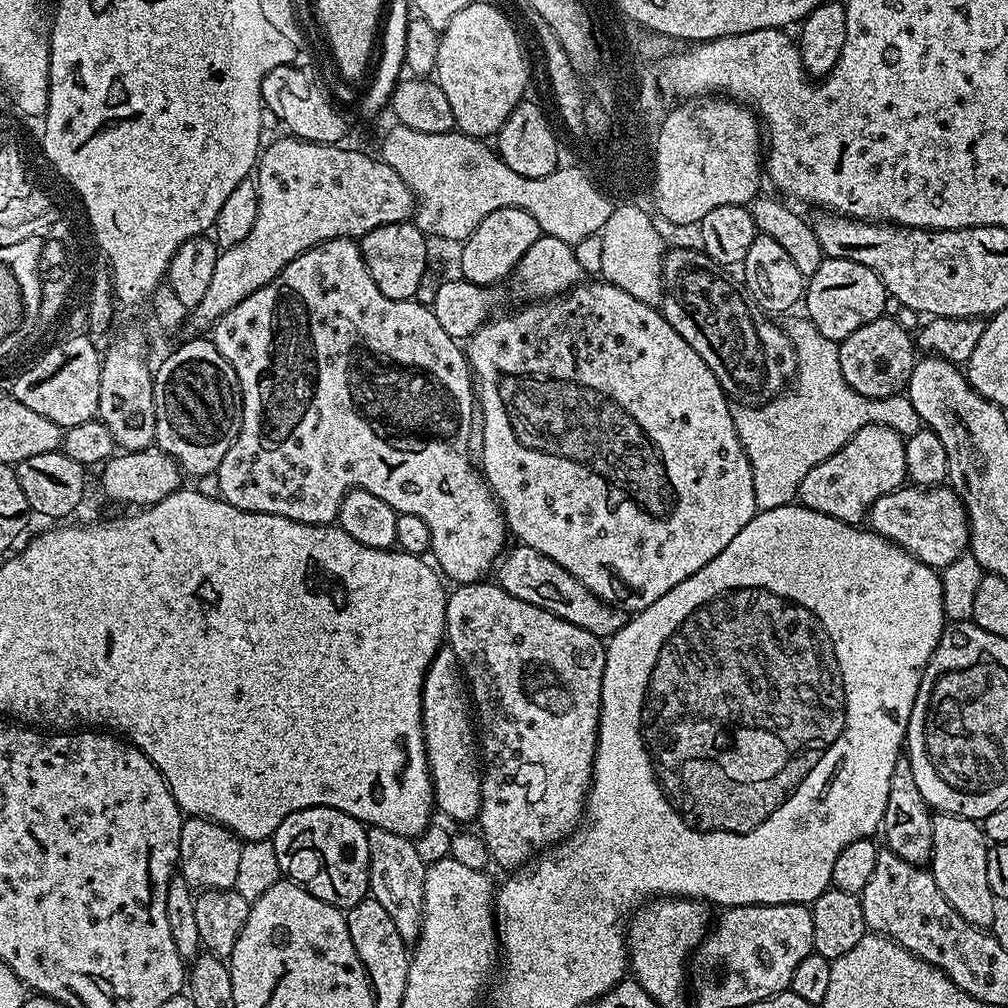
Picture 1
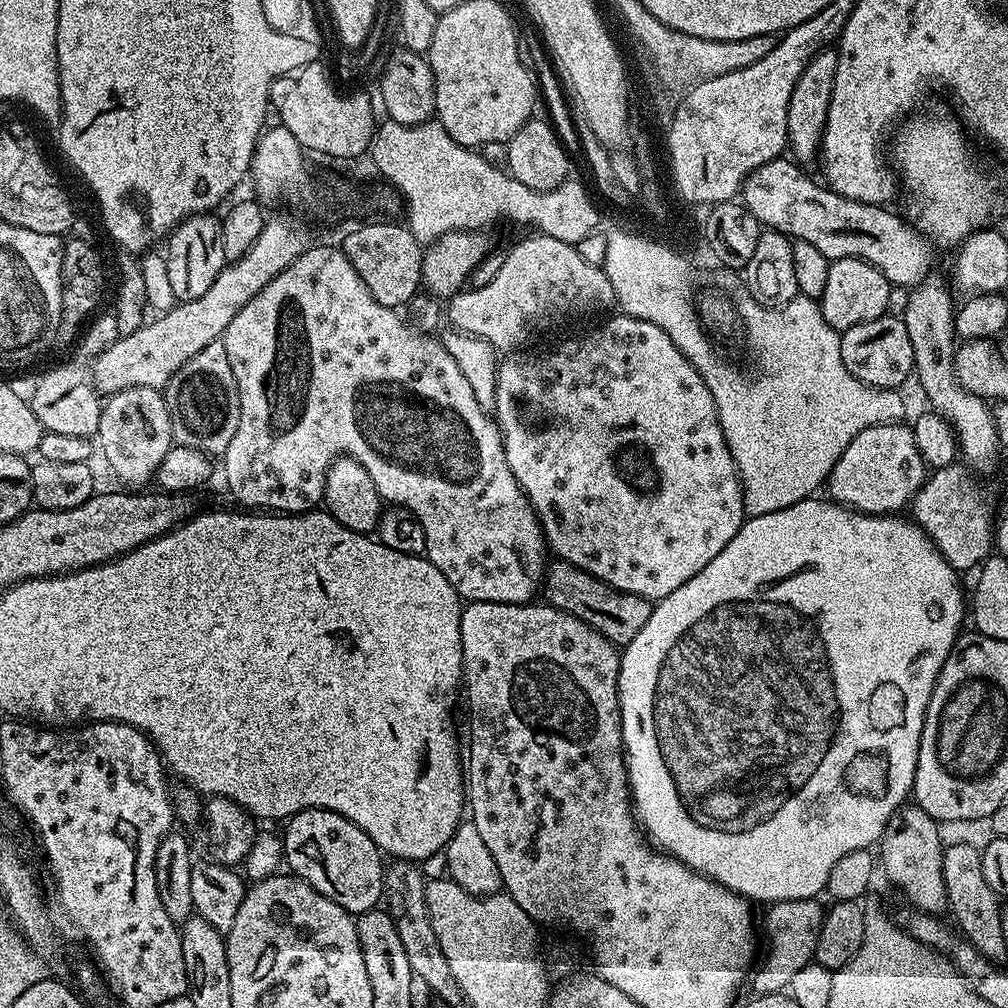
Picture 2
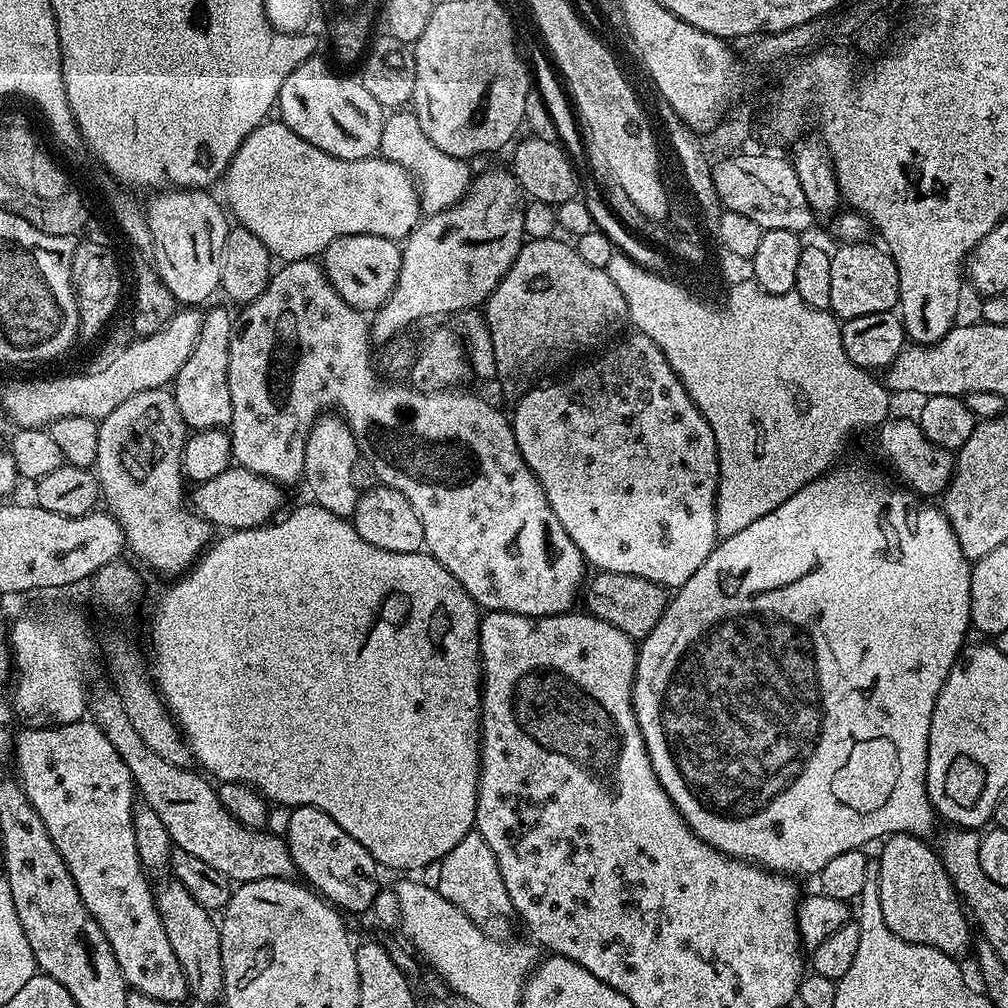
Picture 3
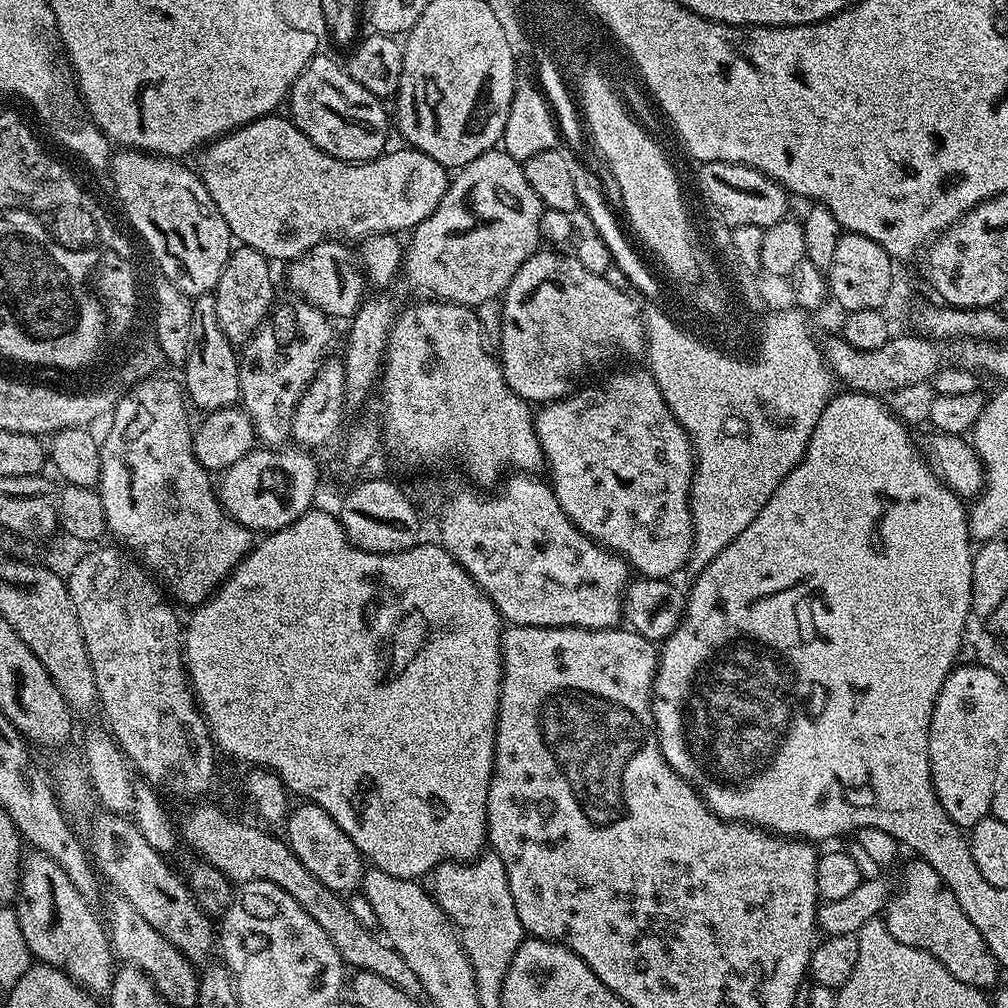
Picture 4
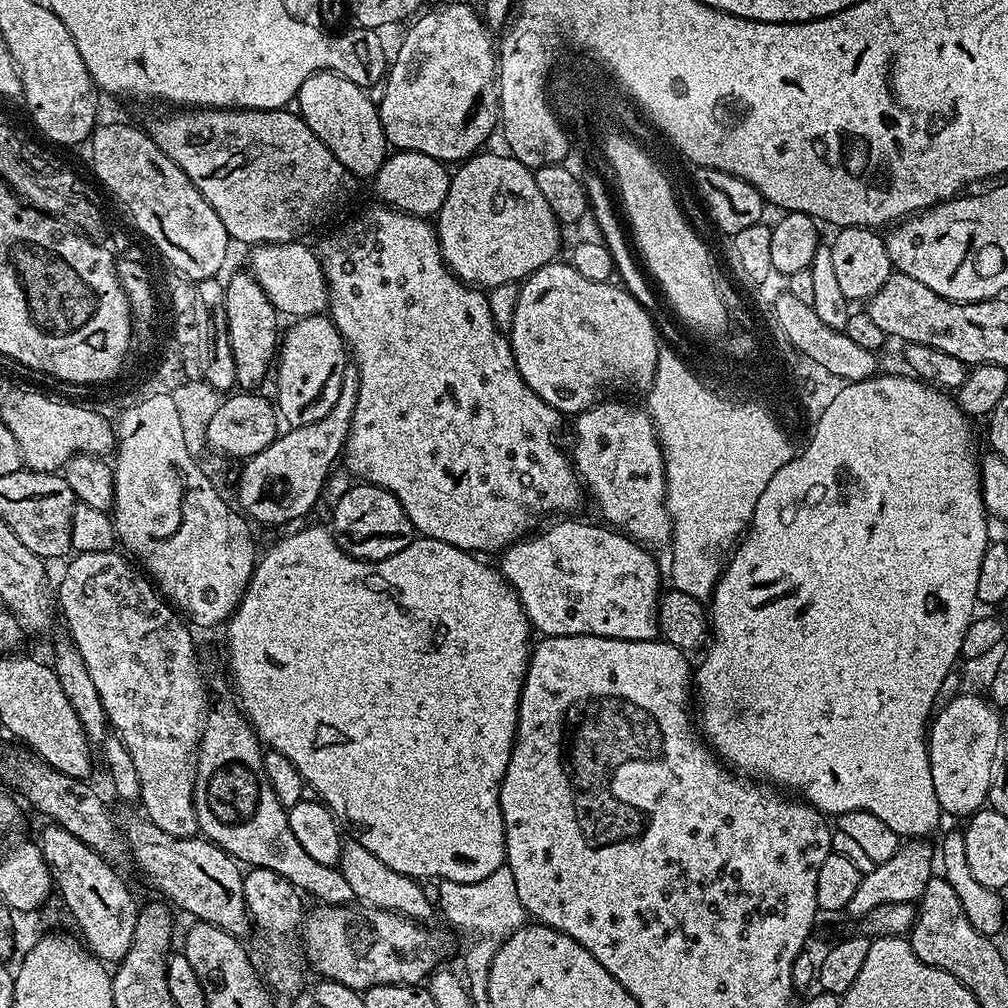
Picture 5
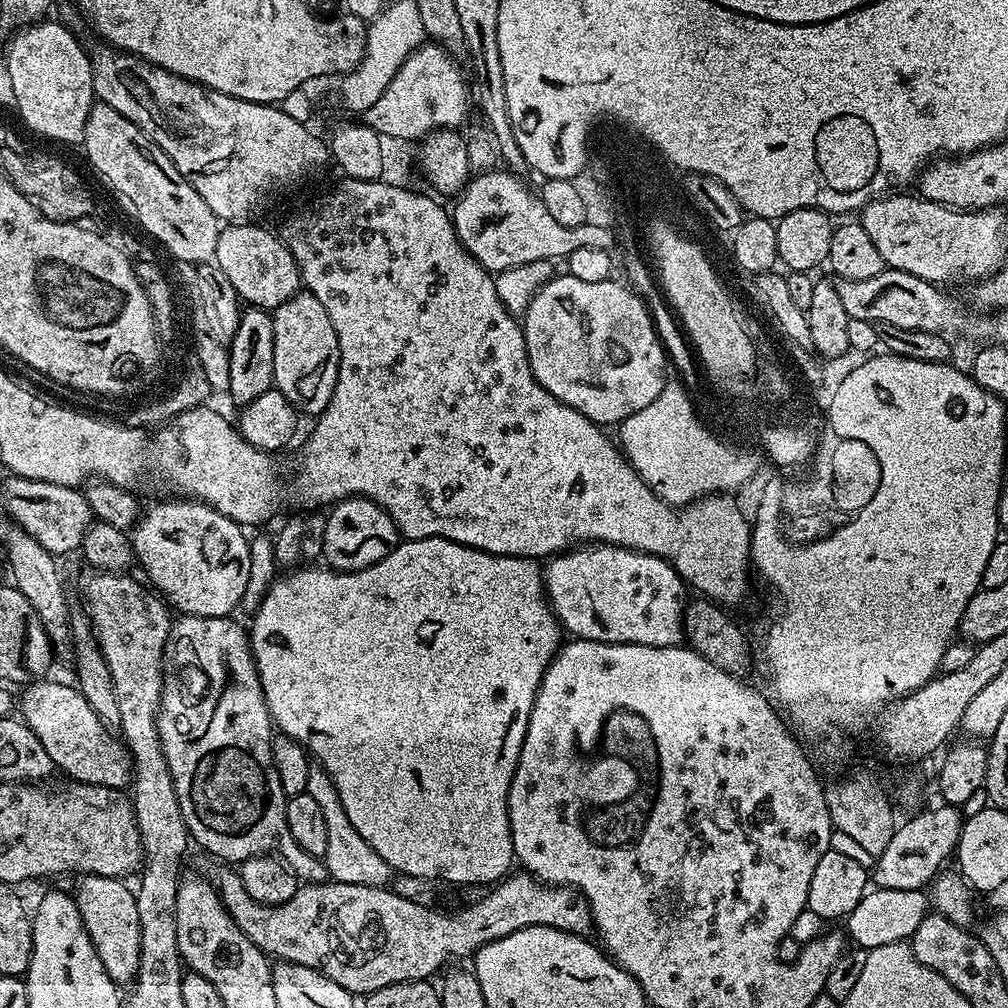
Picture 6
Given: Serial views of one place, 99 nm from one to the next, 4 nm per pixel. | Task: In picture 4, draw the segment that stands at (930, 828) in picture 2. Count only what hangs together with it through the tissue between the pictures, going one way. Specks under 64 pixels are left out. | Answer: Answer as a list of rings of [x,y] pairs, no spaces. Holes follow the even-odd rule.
[[[912,858],[905,866],[900,876],[900,889],[891,893],[882,919],[890,934],[898,938],[898,942],[906,942],[906,946],[914,946],[930,954],[942,962],[942,966],[946,966],[946,970],[950,970],[958,982],[966,982],[966,986],[981,990],[997,987],[996,979],[1002,975],[1002,969],[990,946],[986,946],[982,934],[978,934],[978,926],[966,918],[948,883],[925,860]]]

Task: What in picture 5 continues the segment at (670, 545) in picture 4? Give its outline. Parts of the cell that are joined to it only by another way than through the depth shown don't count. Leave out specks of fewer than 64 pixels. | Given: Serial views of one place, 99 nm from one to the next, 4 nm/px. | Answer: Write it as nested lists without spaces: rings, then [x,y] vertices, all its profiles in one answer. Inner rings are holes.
[[[620,398],[601,399],[593,408],[579,413],[572,424],[572,448],[570,459],[580,483],[586,489],[590,500],[600,511],[599,519],[626,536],[632,537],[637,544],[657,550],[672,542],[672,519],[666,506],[666,478],[664,477],[664,452],[656,437],[656,427],[643,407],[623,404]]]

